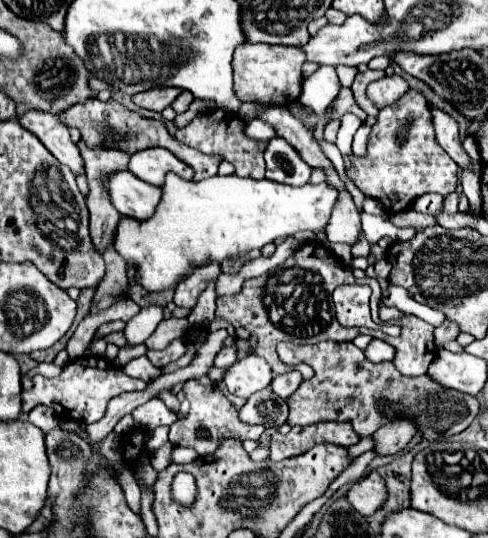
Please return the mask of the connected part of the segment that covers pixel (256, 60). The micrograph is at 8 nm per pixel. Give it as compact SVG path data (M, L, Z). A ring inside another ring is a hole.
M243 43L235 49L235 95L241 101L259 101L263 105L291 105L301 93L301 65L305 63L303 51L297 47L267 45L266 43Z

